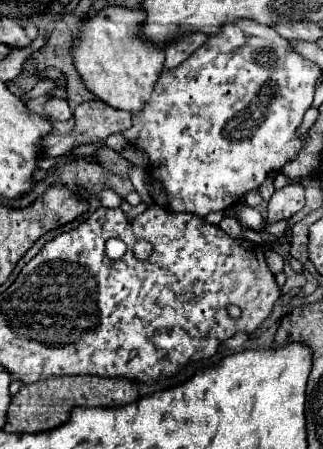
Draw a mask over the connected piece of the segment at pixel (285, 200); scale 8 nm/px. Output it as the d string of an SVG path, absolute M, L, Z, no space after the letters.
M299 181L285 185L283 189L275 191L273 197L269 199L267 207L269 223L295 215L303 205L305 205L305 187Z

